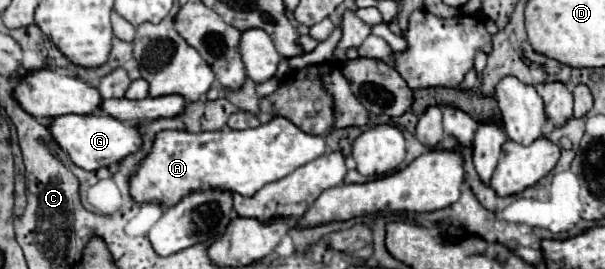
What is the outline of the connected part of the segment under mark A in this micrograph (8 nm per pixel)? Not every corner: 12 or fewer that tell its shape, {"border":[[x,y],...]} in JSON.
{"border":[[288,118],[164,130],[136,202],[226,188],[252,196],[326,152]]}

